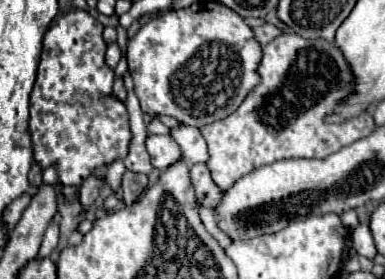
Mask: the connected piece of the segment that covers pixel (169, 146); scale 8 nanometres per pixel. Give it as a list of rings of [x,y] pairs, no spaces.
[[[149,135],[147,151],[151,155],[151,165],[161,171],[177,163],[177,159],[181,159],[181,149],[177,147],[177,143],[173,143],[173,137],[169,135]]]

